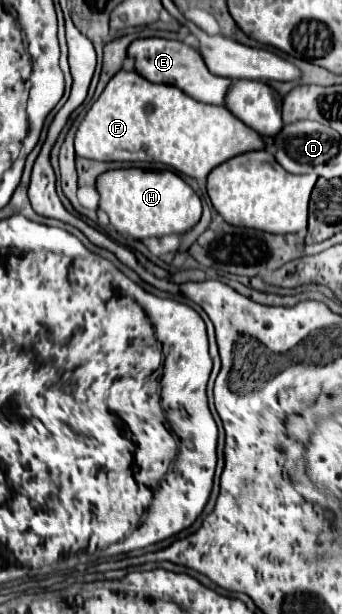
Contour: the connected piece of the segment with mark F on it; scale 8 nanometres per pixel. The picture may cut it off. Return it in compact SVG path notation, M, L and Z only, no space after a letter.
M123 69L115 73L115 77L107 83L105 91L87 111L75 133L75 153L79 157L87 157L93 161L127 161L127 163L157 161L195 179L207 177L209 171L219 163L239 153L255 149L263 149L263 139L259 139L259 133L247 127L243 121L239 121L225 107L205 105L201 101L195 101L175 85L155 85L145 77L141 77L137 71L123 71Z

